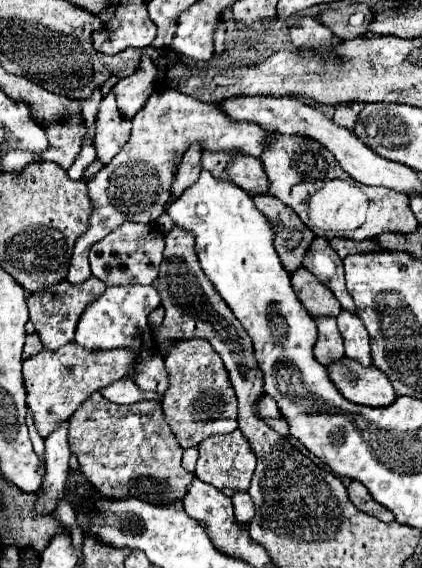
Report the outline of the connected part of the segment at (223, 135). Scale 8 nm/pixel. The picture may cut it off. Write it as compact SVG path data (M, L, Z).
M166 89L154 93L146 105L132 117L132 135L124 149L100 171L92 181L88 181L88 193L94 203L94 213L90 217L90 229L76 241L70 271L66 281L70 285L80 285L90 273L88 253L90 247L114 231L124 221L154 223L170 201L170 187L174 181L174 169L180 163L188 145L200 141L204 151L228 151L244 153L260 159L272 141L276 131L264 129L252 121L232 121L218 105L196 101L176 89Z

